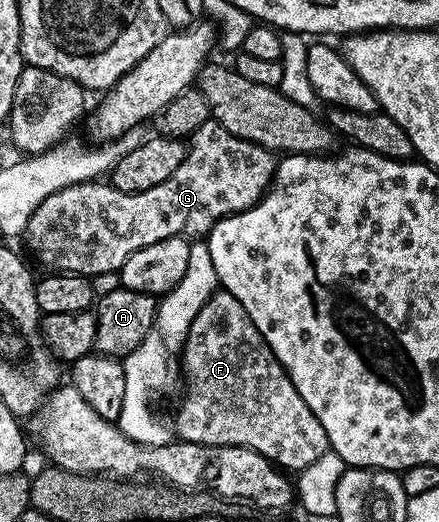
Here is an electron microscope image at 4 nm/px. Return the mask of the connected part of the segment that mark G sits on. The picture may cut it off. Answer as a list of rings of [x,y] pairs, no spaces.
[[[209,120],[193,132],[187,146],[187,155],[181,164],[177,164],[177,172],[169,176],[157,188],[149,188],[145,192],[126,194],[114,190],[106,181],[96,180],[82,182],[61,188],[61,192],[53,192],[46,200],[37,204],[37,212],[29,216],[25,241],[31,254],[51,272],[66,272],[96,276],[95,274],[114,275],[131,258],[133,252],[154,248],[157,240],[166,238],[185,238],[199,240],[211,233],[211,229],[223,218],[231,214],[240,214],[259,203],[267,192],[275,177],[277,158],[264,146],[253,144],[249,140],[241,140],[214,120]]]

